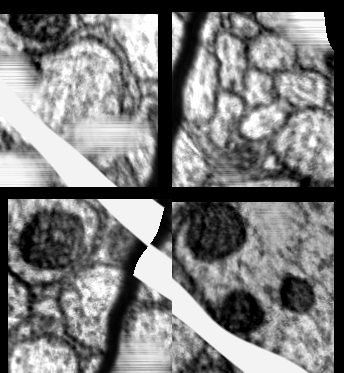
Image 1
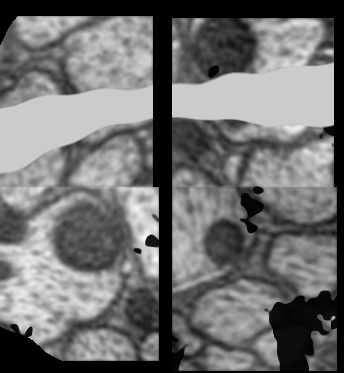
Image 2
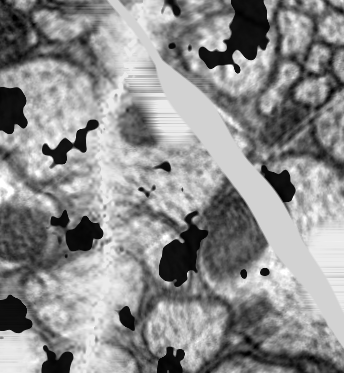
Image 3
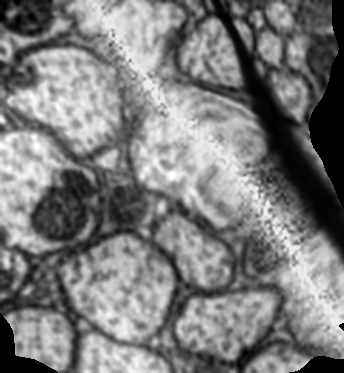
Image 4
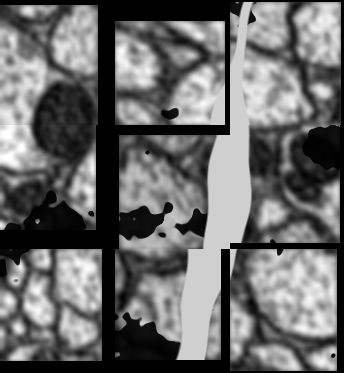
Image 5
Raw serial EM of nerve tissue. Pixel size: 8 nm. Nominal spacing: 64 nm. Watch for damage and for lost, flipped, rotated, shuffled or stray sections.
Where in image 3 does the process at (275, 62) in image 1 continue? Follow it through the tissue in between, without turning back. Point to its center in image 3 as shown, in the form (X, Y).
(339, 30)

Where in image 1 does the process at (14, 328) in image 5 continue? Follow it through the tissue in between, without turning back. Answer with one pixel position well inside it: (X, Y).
(243, 25)

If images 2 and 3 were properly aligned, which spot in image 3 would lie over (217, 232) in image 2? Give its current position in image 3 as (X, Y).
(138, 139)

